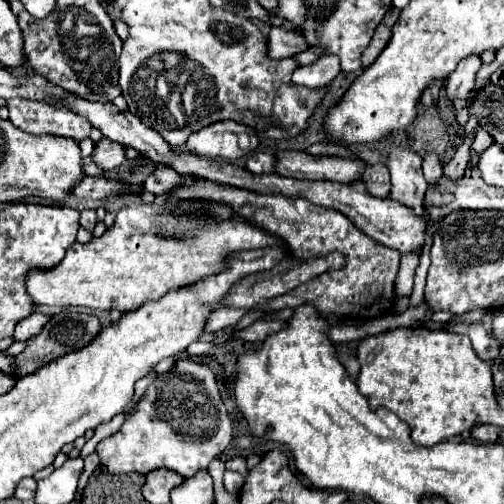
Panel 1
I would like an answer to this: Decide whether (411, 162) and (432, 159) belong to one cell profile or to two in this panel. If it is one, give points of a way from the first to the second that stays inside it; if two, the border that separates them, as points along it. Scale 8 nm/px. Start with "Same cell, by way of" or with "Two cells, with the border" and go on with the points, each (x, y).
Two cells, with the border (423, 159), (423, 175), (424, 178), (431, 185)

